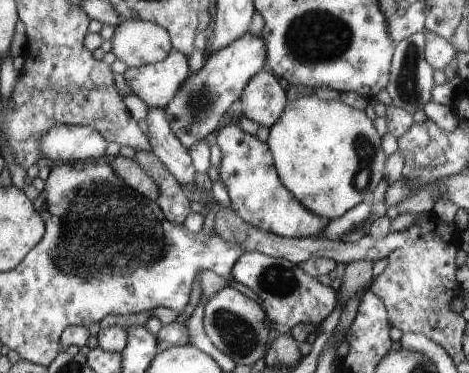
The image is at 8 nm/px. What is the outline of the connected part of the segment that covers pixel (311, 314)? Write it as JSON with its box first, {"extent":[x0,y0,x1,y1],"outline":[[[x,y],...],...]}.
{"extent":[231,252,337,334],"outline":[[[246,252],[231,269],[232,279],[243,283],[262,304],[266,319],[273,323],[277,334],[289,334],[299,323],[309,323],[319,328],[337,307],[337,292],[307,275],[297,264],[261,252]]]}

